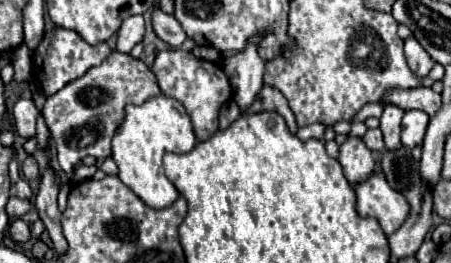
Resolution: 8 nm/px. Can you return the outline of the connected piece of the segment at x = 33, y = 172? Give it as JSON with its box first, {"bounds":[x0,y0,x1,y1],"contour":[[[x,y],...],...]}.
{"bounds":[23,156,39,180],"contour":[[[27,156],[25,162],[23,162],[23,174],[27,180],[35,180],[39,176],[39,166],[37,166],[37,160],[33,156]]]}

